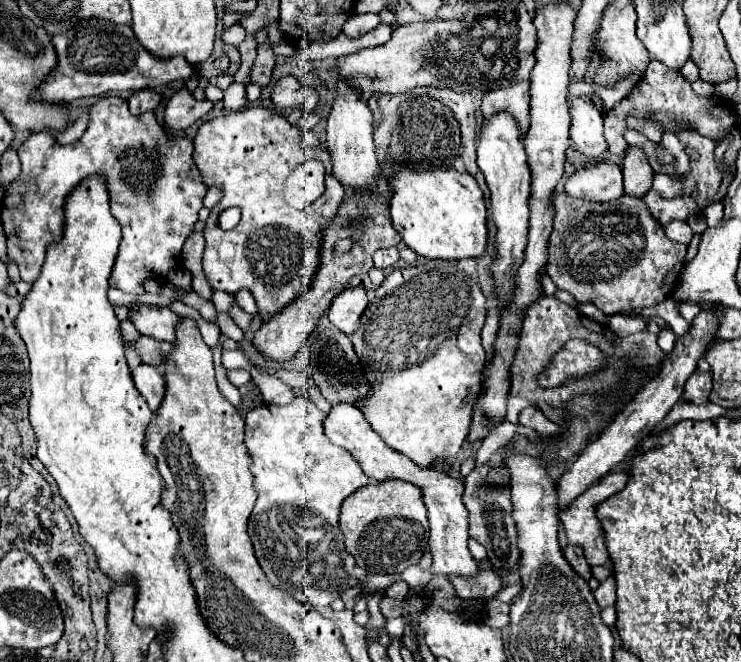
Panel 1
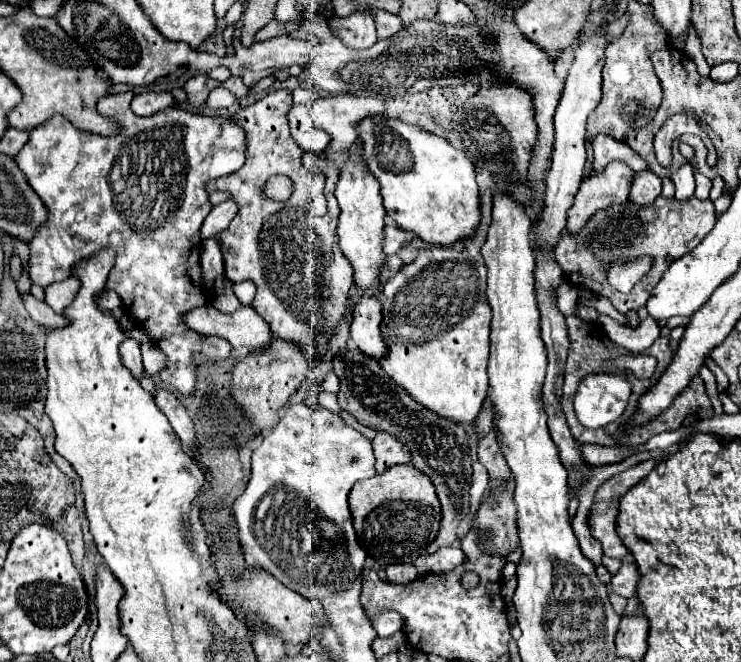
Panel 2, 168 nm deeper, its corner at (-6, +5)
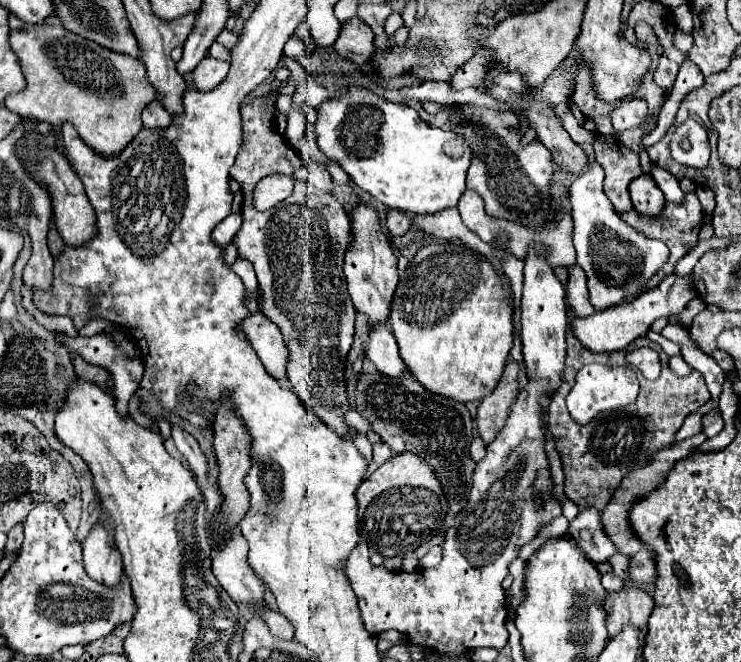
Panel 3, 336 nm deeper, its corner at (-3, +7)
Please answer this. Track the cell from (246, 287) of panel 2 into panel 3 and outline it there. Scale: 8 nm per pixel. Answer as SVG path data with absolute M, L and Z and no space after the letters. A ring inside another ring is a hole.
M237 259L231 267L237 277L243 281L245 289L247 289L247 295L245 295L245 305L251 313L257 311L257 295L259 295L259 283L257 283L257 277L255 277L255 271L251 269L251 263L249 261L243 261L243 259Z

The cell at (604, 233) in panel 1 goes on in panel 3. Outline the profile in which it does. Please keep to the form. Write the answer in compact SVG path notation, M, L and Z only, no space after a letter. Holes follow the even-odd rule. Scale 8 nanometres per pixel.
M687 193L685 199L683 199L681 203L665 201L665 207L663 207L663 211L661 211L657 217L643 217L643 215L639 215L637 211L625 211L625 213L619 213L619 217L621 217L627 225L631 225L633 229L637 229L639 233L643 233L643 235L647 235L647 237L653 237L653 239L663 241L663 243L669 247L669 251L671 251L667 263L665 263L665 265L663 265L663 267L661 267L661 269L645 283L645 285L643 285L645 291L653 289L665 275L673 273L677 261L683 257L683 239L689 239L689 225L699 225L699 217L703 217L703 213L699 213L699 211L703 211L703 207L701 207L697 195L695 195L695 193Z

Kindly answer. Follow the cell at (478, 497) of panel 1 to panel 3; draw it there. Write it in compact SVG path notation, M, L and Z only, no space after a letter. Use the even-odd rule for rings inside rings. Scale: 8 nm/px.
M509 357L497 387L493 389L493 393L489 397L485 397L479 403L475 423L477 423L477 433L485 445L491 445L497 439L497 435L501 433L501 429L505 427L511 405L519 393L517 391L517 373L519 373L519 367Z

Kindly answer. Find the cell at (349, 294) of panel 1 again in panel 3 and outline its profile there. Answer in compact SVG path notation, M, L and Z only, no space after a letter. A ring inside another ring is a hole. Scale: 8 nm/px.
M379 323L369 329L367 343L365 343L365 357L375 363L379 373L399 377L407 375L407 367L403 365L397 353L397 341L389 331L387 323Z

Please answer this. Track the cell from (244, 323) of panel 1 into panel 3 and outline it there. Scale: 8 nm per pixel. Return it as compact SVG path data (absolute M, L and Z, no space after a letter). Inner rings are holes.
M231 213L225 221L221 221L221 223L213 229L213 233L211 233L213 243L215 243L217 247L225 249L225 247L231 243L231 239L235 237L235 233L239 231L239 225L241 225L239 213Z

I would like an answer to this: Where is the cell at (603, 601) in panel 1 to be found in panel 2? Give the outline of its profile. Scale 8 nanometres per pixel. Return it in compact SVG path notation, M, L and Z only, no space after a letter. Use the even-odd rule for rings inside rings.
M624 561L620 571L612 577L610 589L622 597L634 597L636 595L636 585L638 585L640 573L634 561Z

